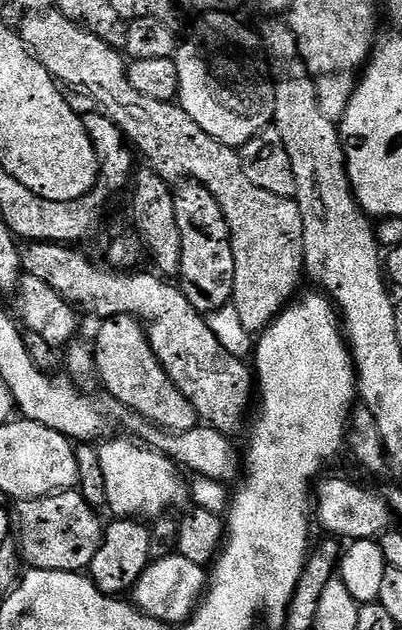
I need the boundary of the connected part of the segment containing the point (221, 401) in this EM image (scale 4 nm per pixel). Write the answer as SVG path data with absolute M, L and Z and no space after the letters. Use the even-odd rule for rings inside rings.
M34 241L23 246L20 268L25 274L42 279L42 283L56 291L81 314L93 313L96 319L127 316L136 318L144 326L150 347L161 367L174 387L178 387L178 391L186 395L197 418L207 428L217 429L225 435L233 435L243 425L245 428L246 418L254 405L253 370L249 366L247 369L241 358L230 354L218 343L207 320L187 302L183 291L155 272L96 273L95 267L78 249L67 244Z

